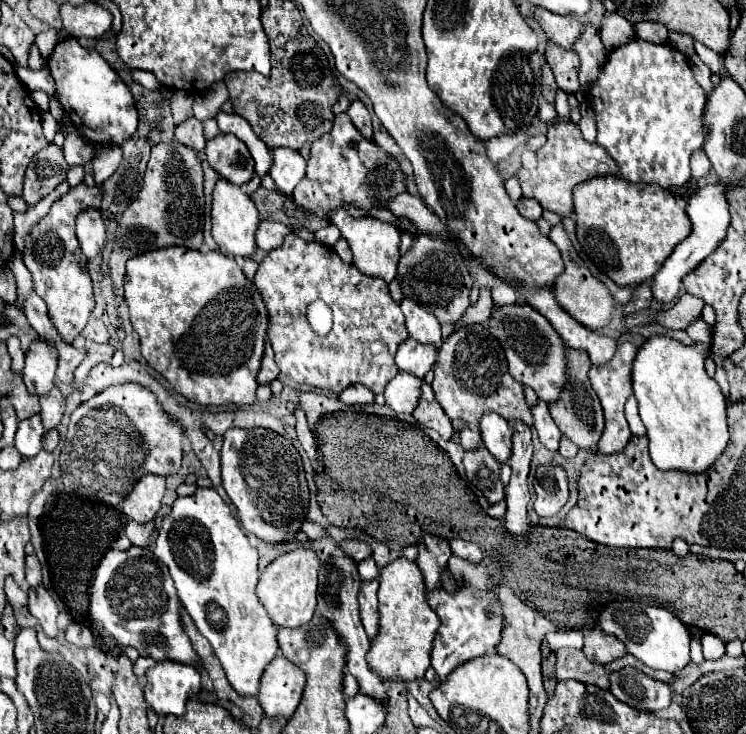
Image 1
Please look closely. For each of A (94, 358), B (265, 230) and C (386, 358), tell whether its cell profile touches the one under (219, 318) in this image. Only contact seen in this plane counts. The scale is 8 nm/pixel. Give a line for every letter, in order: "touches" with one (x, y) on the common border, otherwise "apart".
A: apart
B: apart
C: touches (265, 306)

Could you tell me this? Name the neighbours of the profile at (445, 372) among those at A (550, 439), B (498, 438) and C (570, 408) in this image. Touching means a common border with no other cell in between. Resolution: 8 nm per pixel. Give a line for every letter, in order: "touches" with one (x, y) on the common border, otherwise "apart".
A: touches (531, 416)
B: touches (496, 413)
C: apart

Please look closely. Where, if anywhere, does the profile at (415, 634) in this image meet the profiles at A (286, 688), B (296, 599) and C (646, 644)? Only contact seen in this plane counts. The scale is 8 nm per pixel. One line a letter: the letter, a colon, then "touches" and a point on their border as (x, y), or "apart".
A: apart
B: apart
C: apart

